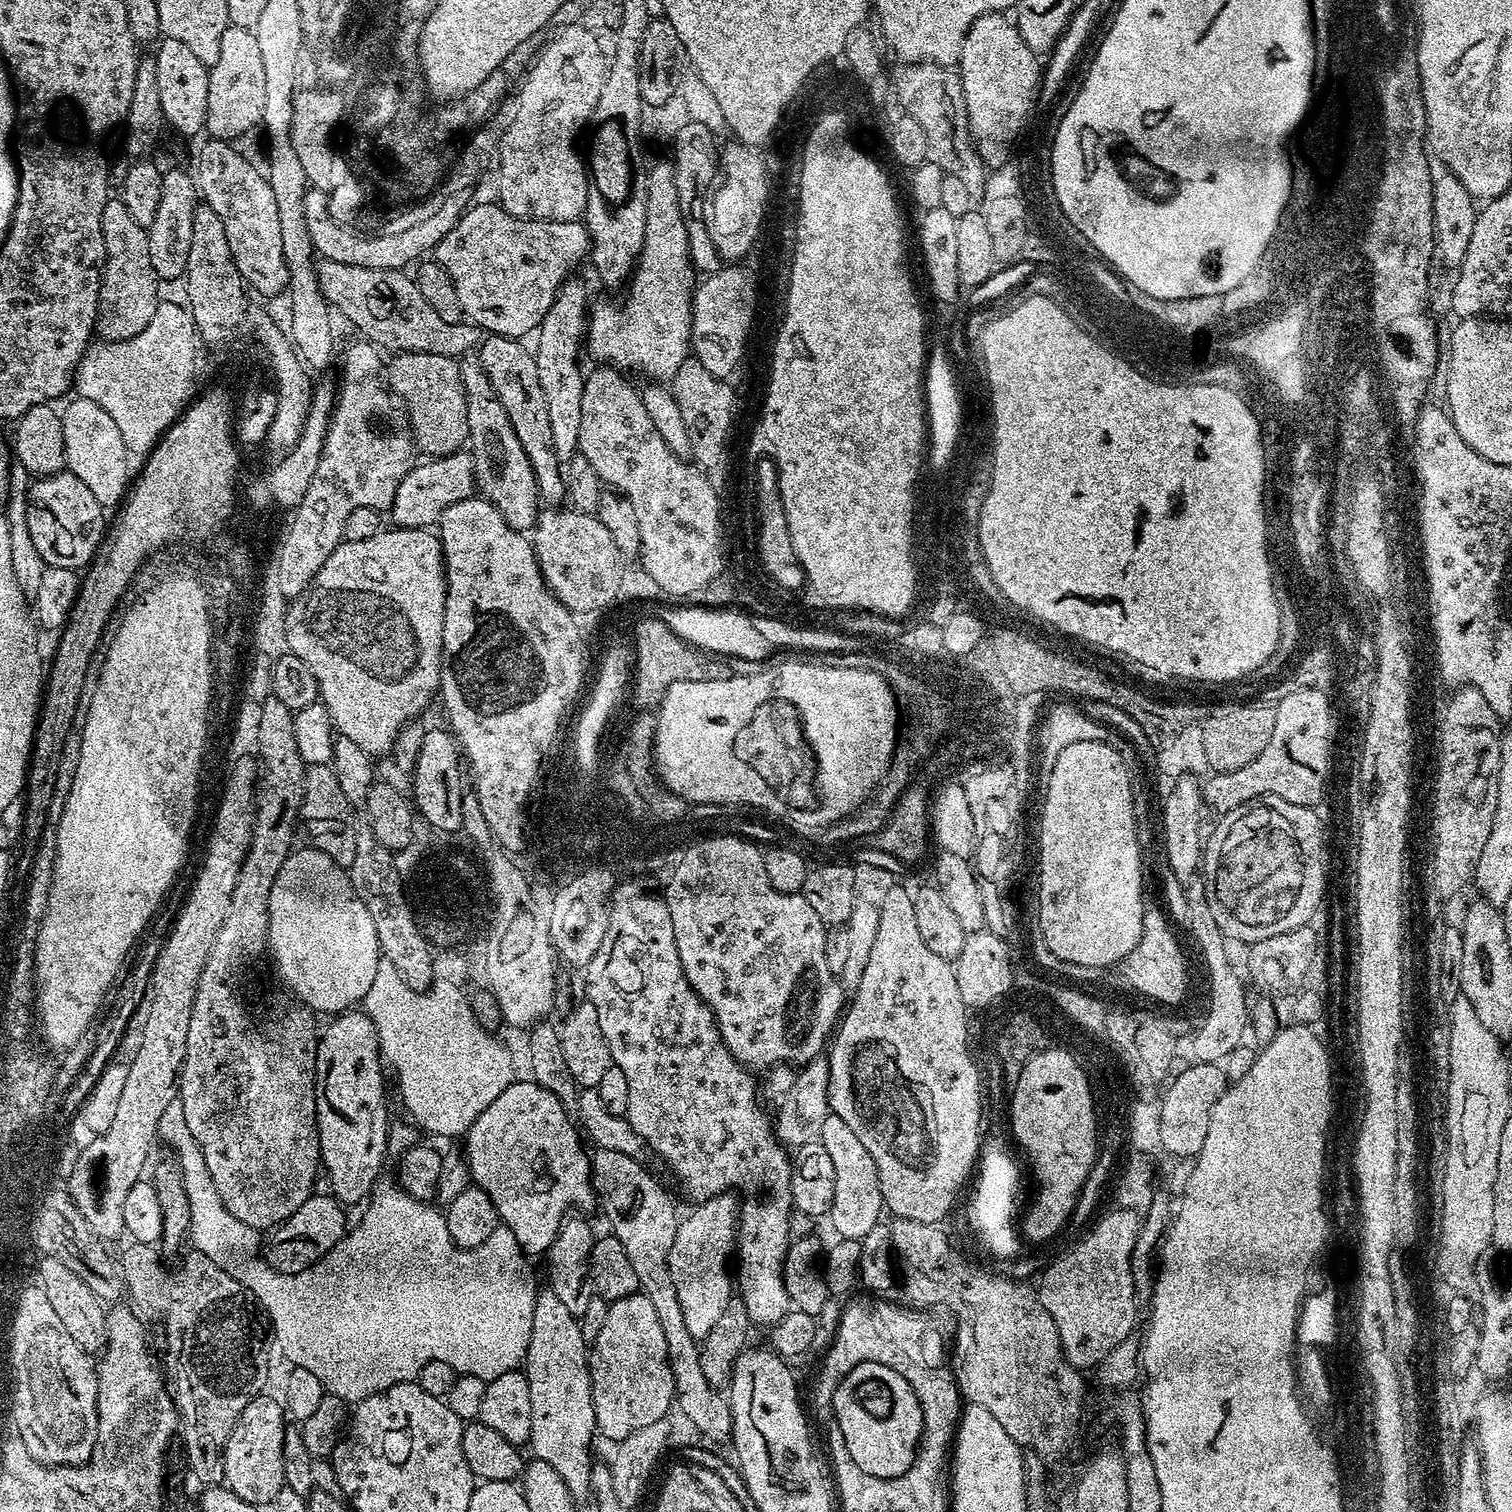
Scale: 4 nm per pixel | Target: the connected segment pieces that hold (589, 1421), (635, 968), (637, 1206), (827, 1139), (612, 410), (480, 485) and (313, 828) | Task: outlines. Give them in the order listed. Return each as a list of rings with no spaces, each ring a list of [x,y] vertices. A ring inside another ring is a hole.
[[[544,1286],[536,1293],[534,1320],[530,1322],[530,1346],[524,1355],[522,1371],[529,1382],[530,1394],[530,1434],[527,1443],[532,1446],[531,1455],[546,1462],[562,1474],[566,1490],[576,1499],[577,1505],[584,1506],[593,1495],[591,1470],[594,1463],[593,1439],[597,1435],[594,1418],[594,1398],[588,1369],[589,1345],[582,1338],[580,1321],[570,1314],[566,1306],[556,1297],[551,1288]]]
[[[628,878],[628,881],[617,883],[612,893],[612,907],[608,910],[608,925],[606,926],[606,938],[602,938],[602,946],[598,946],[598,952],[594,958],[590,958],[587,968],[583,969],[584,993],[586,999],[592,1003],[595,1012],[598,1013],[598,1022],[602,1025],[602,1035],[606,1037],[606,1046],[610,1046],[612,1063],[626,1074],[626,1083],[630,1089],[630,1106],[626,1119],[630,1126],[644,1140],[649,1149],[652,1148],[668,1163],[668,1168],[684,1180],[684,1192],[692,1199],[692,1202],[701,1202],[710,1199],[720,1193],[727,1193],[737,1188],[739,1203],[738,1231],[736,1233],[734,1249],[734,1284],[738,1289],[738,1298],[744,1303],[744,1309],[749,1321],[753,1325],[765,1324],[771,1326],[777,1324],[790,1310],[786,1286],[784,1285],[784,1259],[788,1253],[790,1235],[788,1231],[794,1228],[794,1209],[792,1207],[792,1195],[790,1194],[790,1174],[792,1162],[789,1153],[785,1151],[776,1137],[776,1130],[770,1116],[760,1109],[756,1101],[758,1096],[758,1084],[752,1081],[753,1073],[744,1065],[738,1063],[730,1054],[730,1050],[720,1037],[720,1031],[716,1025],[714,1014],[702,1002],[702,998],[688,984],[682,970],[682,958],[678,958],[678,946],[674,942],[674,922],[670,922],[670,910],[666,906],[663,895],[659,891],[651,892],[636,878]]]
[[[596,1148],[590,1156],[592,1162],[592,1190],[595,1203],[600,1203],[604,1216],[608,1219],[611,1235],[622,1242],[626,1250],[626,1258],[634,1266],[634,1274],[638,1274],[640,1291],[650,1303],[654,1305],[654,1311],[658,1314],[658,1323],[662,1326],[662,1334],[666,1334],[666,1350],[670,1370],[674,1374],[674,1386],[676,1387],[675,1407],[701,1432],[712,1440],[727,1441],[732,1434],[732,1407],[728,1405],[725,1393],[710,1386],[706,1382],[706,1376],[702,1374],[702,1362],[700,1361],[700,1344],[686,1330],[686,1323],[682,1316],[682,1308],[678,1302],[678,1293],[674,1288],[670,1267],[667,1266],[667,1255],[670,1254],[670,1246],[673,1245],[675,1230],[678,1223],[676,1216],[676,1204],[672,1196],[640,1165],[641,1161],[635,1156],[627,1156],[618,1150],[606,1150]]]
[[[829,1114],[822,1123],[819,1142],[826,1146],[830,1154],[830,1162],[834,1165],[834,1202],[830,1213],[832,1228],[842,1240],[864,1240],[874,1226],[881,1223],[880,1212],[885,1211],[882,1198],[882,1186],[878,1182],[878,1166],[874,1166],[874,1158],[870,1158],[870,1150],[862,1146],[862,1141],[842,1118]]]
[[[596,366],[593,372],[589,371],[585,375],[579,455],[590,458],[590,466],[598,470],[601,480],[609,489],[630,498],[634,514],[638,514],[638,560],[639,563],[644,563],[649,578],[662,591],[669,592],[669,597],[691,598],[694,590],[702,590],[702,586],[721,575],[719,552],[716,549],[716,497],[704,479],[691,470],[689,461],[675,456],[670,446],[662,440],[662,434],[658,434],[654,422],[650,422],[650,414],[646,414],[646,406],[642,406],[637,385],[632,385],[627,378],[629,379],[615,366]]]
[[[464,358],[459,361],[460,377],[464,383],[466,394],[466,414],[468,418],[468,438],[470,441],[470,455],[472,469],[476,475],[476,488],[483,499],[489,500],[492,505],[506,518],[512,528],[527,533],[535,529],[536,518],[542,511],[540,491],[536,485],[534,470],[526,450],[522,450],[522,442],[518,442],[518,434],[514,434],[514,426],[510,426],[510,418],[506,418],[506,410],[502,410],[502,402],[494,394],[494,386],[490,386],[490,378],[484,373],[479,359]]]
[[[313,764],[304,774],[304,797],[300,806],[299,819],[302,828],[308,834],[307,843],[322,854],[331,858],[339,868],[349,869],[354,862],[354,854],[358,850],[356,833],[357,813],[352,803],[342,794],[342,786],[338,786],[336,771],[326,764]]]

